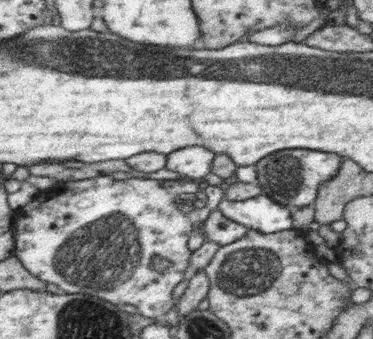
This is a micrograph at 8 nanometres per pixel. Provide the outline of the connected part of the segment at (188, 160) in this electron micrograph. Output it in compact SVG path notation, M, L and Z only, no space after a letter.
M188 146L172 151L167 157L168 171L179 173L183 179L202 183L204 177L214 170L213 162L217 153L204 146Z

